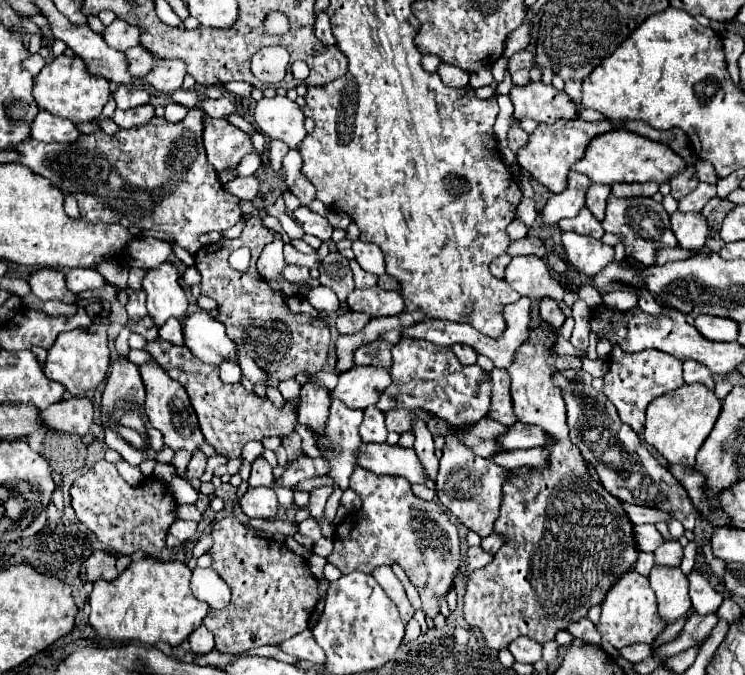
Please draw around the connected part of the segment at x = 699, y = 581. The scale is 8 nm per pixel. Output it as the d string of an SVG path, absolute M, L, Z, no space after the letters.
M696 569L688 575L688 579L690 579L690 599L692 599L694 613L700 617L716 613L722 605L722 595L718 591L714 591L710 587L708 579L702 577Z

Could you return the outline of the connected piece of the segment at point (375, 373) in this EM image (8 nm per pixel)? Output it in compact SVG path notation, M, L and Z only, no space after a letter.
M352 367L338 375L338 385L330 397L340 399L350 409L366 409L378 403L380 393L390 385L390 373L376 367Z

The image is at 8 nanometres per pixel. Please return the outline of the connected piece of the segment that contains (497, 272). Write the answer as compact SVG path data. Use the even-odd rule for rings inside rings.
M502 255L502 257L494 259L494 261L490 263L492 275L494 275L496 279L504 279L504 269L506 269L506 265L508 265L510 261L512 261L512 257L508 257L508 255Z

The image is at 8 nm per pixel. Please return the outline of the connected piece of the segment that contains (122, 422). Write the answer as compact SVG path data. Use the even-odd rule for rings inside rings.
M128 359L114 361L110 365L106 389L100 401L102 425L106 433L106 445L114 447L124 457L124 461L128 461L132 467L140 467L140 463L146 459L156 459L156 455L164 449L162 433L148 423L148 417L144 413L144 397L146 397L146 389L144 389L144 383L140 381L138 365L130 363ZM124 405L130 405L128 409L138 409L138 415L134 411L124 413Z

